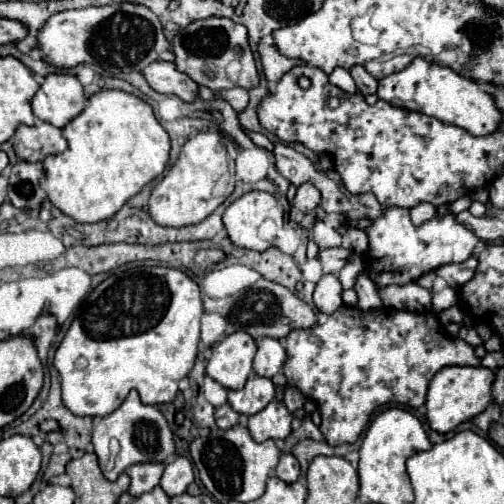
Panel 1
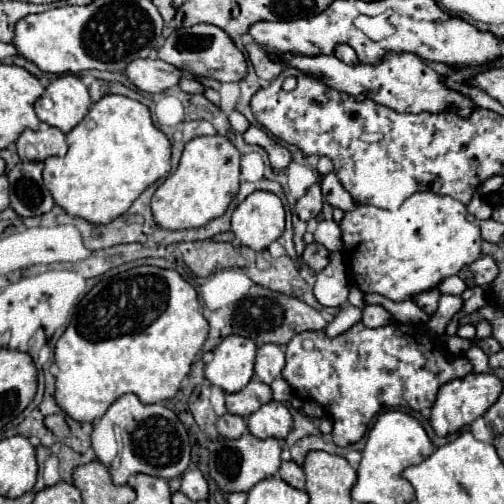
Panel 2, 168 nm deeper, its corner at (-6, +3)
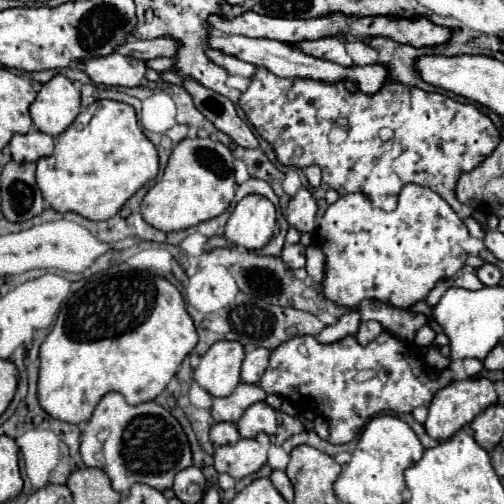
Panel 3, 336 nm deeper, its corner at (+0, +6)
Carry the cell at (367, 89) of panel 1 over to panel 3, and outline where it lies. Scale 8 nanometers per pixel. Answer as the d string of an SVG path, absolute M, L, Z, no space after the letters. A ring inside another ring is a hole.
M318 38L318 40L304 40L300 44L296 44L300 50L304 50L310 56L316 58L324 58L342 66L352 66L354 60L350 58L350 54L346 52L346 46L338 40L338 38Z

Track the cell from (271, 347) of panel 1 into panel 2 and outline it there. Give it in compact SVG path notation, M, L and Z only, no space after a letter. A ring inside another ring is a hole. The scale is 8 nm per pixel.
M262 345L256 353L254 373L262 383L272 383L284 369L284 349L280 345Z

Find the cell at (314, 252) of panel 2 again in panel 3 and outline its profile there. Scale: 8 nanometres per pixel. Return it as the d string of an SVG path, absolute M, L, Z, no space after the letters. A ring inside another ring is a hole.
M300 242L298 244L286 244L284 250L282 250L282 260L292 270L294 268L304 268L306 266L306 256L304 254L306 254L306 246L302 246Z

